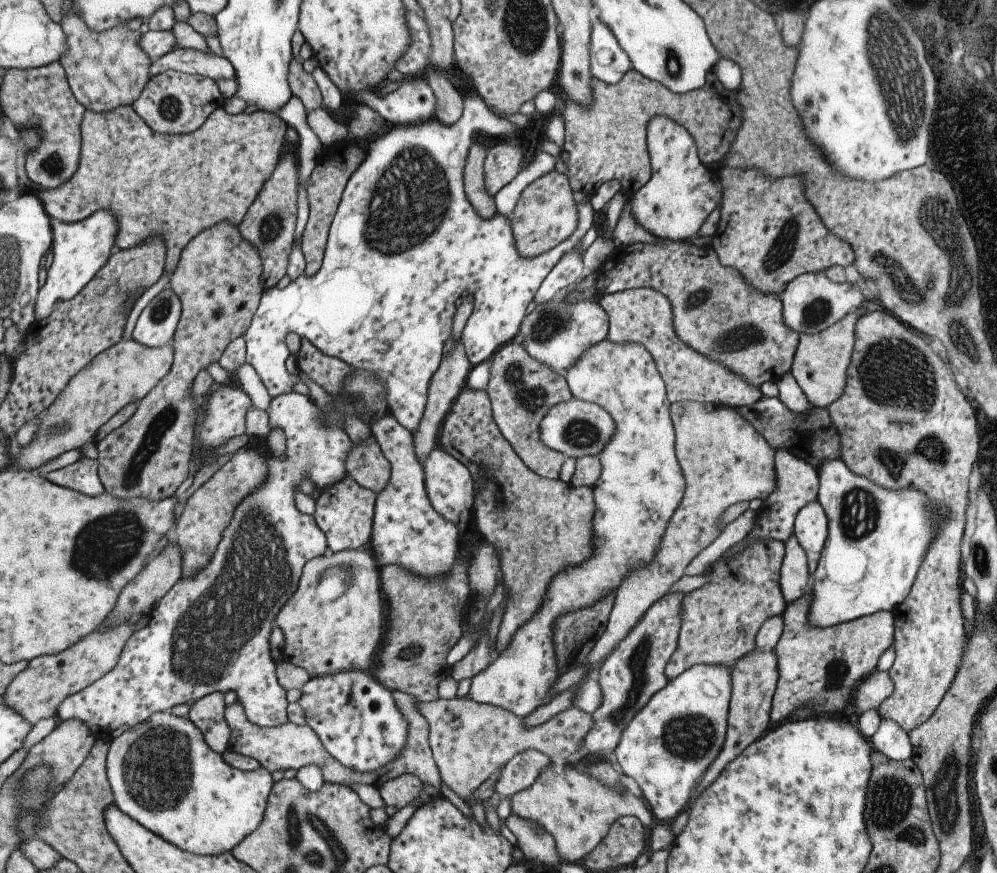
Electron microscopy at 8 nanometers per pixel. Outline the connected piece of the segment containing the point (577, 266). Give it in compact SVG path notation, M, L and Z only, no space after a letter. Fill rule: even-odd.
M594 226L588 229L588 232L582 237L581 244L568 254L565 254L558 264L546 275L542 284L537 288L535 294L536 304L546 303L557 299L556 293L564 286L572 286L580 282L587 271L588 263L585 262L585 252L589 246L601 235L601 231Z

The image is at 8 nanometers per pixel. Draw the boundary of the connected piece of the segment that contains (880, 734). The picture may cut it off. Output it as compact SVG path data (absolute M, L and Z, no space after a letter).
M882 719L869 742L874 751L880 751L895 761L911 758L913 746L908 733L893 720Z

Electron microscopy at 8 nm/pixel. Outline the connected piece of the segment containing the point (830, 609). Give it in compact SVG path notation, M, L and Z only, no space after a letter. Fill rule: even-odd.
M824 459L819 464L817 470L819 476L819 491L817 501L824 507L828 519L828 534L826 542L822 547L820 558L816 568L813 568L812 579L810 580L809 589L811 590L811 601L807 610L807 623L811 627L825 629L826 627L834 627L837 624L847 623L863 616L870 616L878 611L893 611L910 592L912 583L914 582L916 573L918 572L920 563L924 558L925 552L928 550L933 536L937 533L937 522L947 515L947 508L941 505L934 505L933 501L920 491L914 489L900 489L891 491L882 488L880 485L868 480L867 478L854 474L840 459Z

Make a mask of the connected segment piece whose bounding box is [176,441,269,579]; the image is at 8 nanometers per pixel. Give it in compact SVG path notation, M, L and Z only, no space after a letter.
M256 441L241 447L231 460L188 498L176 526L176 543L181 550L182 578L190 579L206 568L222 540L225 528L232 520L235 508L266 482L269 471L267 458L258 447Z

